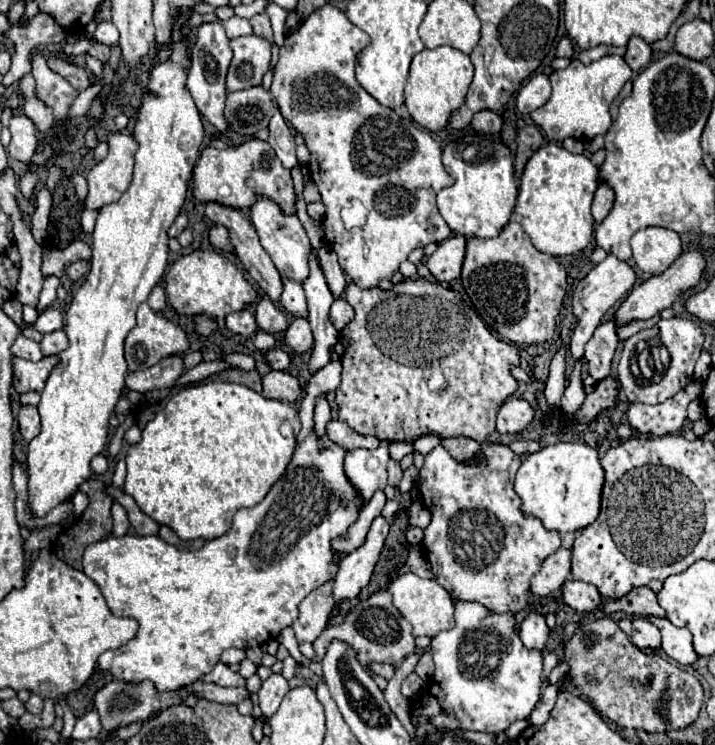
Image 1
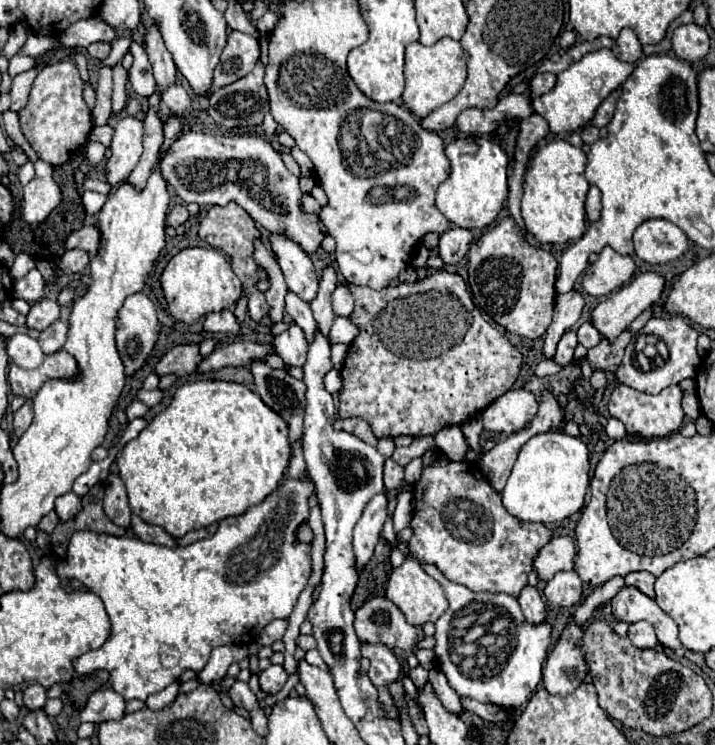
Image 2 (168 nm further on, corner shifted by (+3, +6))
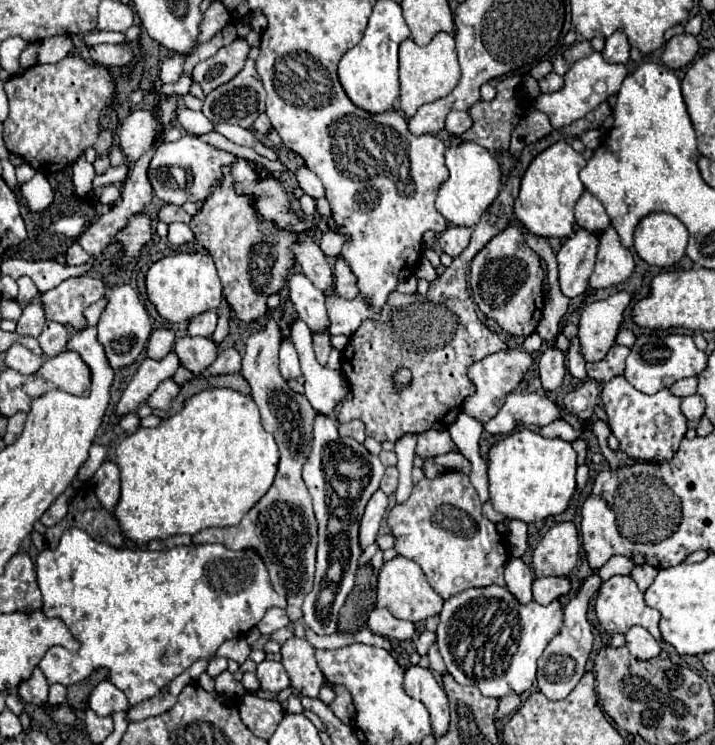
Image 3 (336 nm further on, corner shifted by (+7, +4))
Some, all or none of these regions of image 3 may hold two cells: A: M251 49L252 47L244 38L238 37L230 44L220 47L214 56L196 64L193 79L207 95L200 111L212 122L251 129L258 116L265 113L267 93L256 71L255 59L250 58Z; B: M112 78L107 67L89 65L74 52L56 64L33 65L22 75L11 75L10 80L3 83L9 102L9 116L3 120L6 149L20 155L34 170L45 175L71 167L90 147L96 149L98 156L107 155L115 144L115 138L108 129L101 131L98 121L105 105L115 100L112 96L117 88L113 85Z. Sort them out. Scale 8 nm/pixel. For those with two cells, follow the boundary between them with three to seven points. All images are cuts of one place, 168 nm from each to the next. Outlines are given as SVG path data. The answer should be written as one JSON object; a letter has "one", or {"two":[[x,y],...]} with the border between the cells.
{"A":{"two":[[249,58],[242,65],[241,69],[228,81],[218,85],[206,94]]},"B":"one"}

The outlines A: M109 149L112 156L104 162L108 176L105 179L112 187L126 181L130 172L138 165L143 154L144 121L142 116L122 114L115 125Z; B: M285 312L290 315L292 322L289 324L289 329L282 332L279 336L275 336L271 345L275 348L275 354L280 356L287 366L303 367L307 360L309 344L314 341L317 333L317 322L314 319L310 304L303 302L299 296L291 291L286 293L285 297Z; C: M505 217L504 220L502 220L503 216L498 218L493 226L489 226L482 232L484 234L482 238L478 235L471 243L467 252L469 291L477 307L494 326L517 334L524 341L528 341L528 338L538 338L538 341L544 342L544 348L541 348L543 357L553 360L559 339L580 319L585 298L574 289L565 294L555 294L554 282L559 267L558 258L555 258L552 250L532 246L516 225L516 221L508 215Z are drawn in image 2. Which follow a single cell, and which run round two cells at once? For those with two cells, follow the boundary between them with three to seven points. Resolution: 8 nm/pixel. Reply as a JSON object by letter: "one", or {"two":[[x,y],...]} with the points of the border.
{"A":"one","B":{"two":[[292,322],[301,330],[308,345]]},"C":{"two":[[555,294],[552,319],[541,340]]}}

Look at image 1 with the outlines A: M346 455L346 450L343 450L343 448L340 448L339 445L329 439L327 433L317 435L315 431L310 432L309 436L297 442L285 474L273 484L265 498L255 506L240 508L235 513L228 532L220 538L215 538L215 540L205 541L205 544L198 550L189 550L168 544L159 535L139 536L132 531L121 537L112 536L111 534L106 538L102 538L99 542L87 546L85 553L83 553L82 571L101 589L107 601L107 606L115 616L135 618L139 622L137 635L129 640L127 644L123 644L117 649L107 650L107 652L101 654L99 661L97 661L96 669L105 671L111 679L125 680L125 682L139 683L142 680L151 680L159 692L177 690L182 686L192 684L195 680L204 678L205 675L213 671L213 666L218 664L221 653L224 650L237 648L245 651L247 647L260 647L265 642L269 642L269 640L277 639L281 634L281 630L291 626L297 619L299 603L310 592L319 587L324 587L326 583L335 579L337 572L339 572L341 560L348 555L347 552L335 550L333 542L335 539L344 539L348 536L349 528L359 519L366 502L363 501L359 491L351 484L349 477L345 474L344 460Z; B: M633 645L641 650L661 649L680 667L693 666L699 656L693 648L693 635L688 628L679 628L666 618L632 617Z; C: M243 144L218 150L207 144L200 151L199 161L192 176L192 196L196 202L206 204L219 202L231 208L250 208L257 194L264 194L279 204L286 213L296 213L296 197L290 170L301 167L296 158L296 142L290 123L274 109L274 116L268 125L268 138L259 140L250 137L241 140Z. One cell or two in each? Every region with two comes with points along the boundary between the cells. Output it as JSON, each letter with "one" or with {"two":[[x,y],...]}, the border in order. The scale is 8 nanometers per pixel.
{"A":"one","B":{"two":[[649,620],[656,625],[660,632],[660,647]]},"C":{"two":[[266,140],[275,152],[276,157],[289,170]]}}

